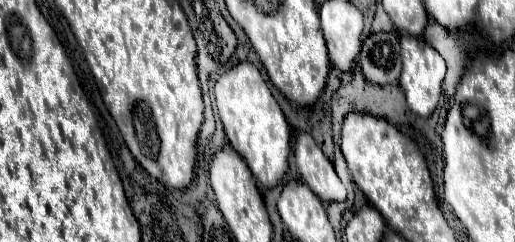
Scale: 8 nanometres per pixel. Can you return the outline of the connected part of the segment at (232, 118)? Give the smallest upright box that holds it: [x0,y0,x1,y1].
[214,61,290,187]

